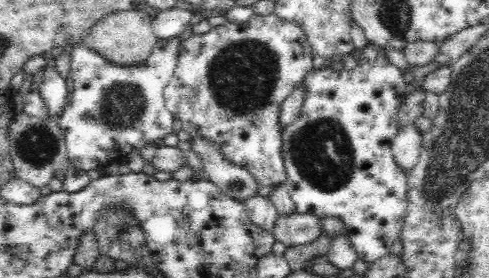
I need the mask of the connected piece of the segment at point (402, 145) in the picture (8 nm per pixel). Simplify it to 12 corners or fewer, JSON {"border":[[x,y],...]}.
{"border":[[415,123],[399,127],[391,150],[408,174],[421,154],[423,135]]}

